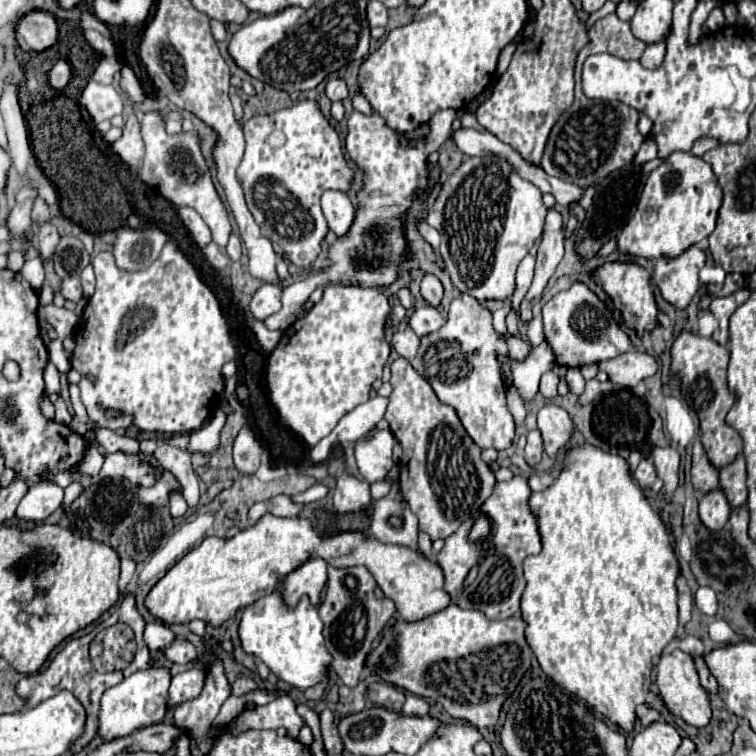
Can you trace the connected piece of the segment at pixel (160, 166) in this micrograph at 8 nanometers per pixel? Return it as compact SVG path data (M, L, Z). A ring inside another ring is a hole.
M146 112L142 118L142 138L146 142L146 156L140 168L140 178L148 188L154 188L160 196L164 196L174 206L188 206L194 208L202 220L210 226L212 238L218 246L228 244L230 236L230 220L222 200L216 194L212 184L208 166L202 158L198 138L194 132L182 132L178 136L168 136L164 130L162 116L156 112Z

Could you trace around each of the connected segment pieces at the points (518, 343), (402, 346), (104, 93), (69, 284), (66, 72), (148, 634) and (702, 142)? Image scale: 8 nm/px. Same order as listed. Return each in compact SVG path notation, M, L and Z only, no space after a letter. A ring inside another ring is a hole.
M512 336L508 340L508 352L510 352L510 358L516 360L516 362L524 362L528 358L528 352L530 352L530 346L526 342L522 342L520 338Z
M406 328L406 330L398 330L394 332L392 336L392 348L402 356L406 358L408 362L414 360L414 354L418 354L418 348L420 348L420 338L412 332L412 328Z
M90 80L82 92L80 102L86 106L90 116L94 118L94 126L110 121L116 114L122 114L122 98L114 90L114 86L104 86Z
M72 276L72 278L62 280L62 294L64 294L66 300L78 302L78 300L82 298L82 284L80 284L80 278L78 278L78 276Z
M62 58L54 64L54 68L50 70L48 74L48 84L50 88L64 88L72 78L72 70L70 70L70 64Z
M154 620L154 622L146 624L144 638L146 638L146 644L150 646L150 650L156 652L156 650L168 648L176 640L176 634L166 624L162 624L160 620Z
M700 138L696 144L694 144L694 148L692 148L692 154L694 156L704 156L708 150L712 150L714 146L718 146L718 142L714 142L712 138Z

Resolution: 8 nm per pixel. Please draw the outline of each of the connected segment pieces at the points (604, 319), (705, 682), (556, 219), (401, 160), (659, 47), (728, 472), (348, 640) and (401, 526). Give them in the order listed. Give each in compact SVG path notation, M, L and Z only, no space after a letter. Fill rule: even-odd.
M576 282L572 288L556 294L542 308L544 318L544 336L550 344L554 358L560 366L582 368L586 364L598 364L602 360L616 358L630 350L630 340L614 320L612 312L590 292L584 284Z
M696 654L694 656L694 664L696 664L696 670L698 670L698 676L700 676L700 684L708 690L708 692L716 692L718 690L718 682L716 678L710 674L706 662L704 662L704 654Z
M550 210L544 224L544 236L538 248L536 258L536 274L526 292L524 302L532 302L534 296L542 296L550 276L554 274L558 262L564 256L564 232L562 232L562 216L556 210Z
M442 110L442 114L434 114L434 118L428 122L430 134L426 138L420 138L420 146L412 146L408 140L400 140L376 112L372 116L352 112L352 116L348 118L346 150L366 176L364 188L358 194L358 212L354 218L354 226L350 228L350 234L346 234L346 238L338 238L338 242L330 246L328 258L332 264L326 272L296 280L282 290L282 310L264 320L264 326L268 330L286 330L296 320L296 314L304 300L318 286L346 282L354 286L376 288L388 286L396 280L398 264L406 248L406 240L402 236L404 212L412 204L412 194L416 194L418 190L426 190L426 156L452 134L452 122L456 116L458 114L454 110Z
M658 42L658 44L650 44L646 46L642 58L640 58L640 64L644 68L658 68L662 64L662 58L664 58L664 52L666 52L666 44L664 42Z
M738 454L734 462L720 468L720 488L724 490L732 508L744 506L748 492L746 492L746 464L744 456Z
M328 566L328 590L318 608L318 614L324 622L324 638L326 650L332 656L332 670L334 674L346 684L356 686L360 670L370 654L370 644L388 622L388 618L396 612L392 600L378 600L374 596L376 580L364 566L350 566L350 568L336 568ZM346 578L352 578L352 586L346 584Z
M398 484L392 486L388 496L374 502L368 532L382 544L400 544L418 550L418 518L402 500Z

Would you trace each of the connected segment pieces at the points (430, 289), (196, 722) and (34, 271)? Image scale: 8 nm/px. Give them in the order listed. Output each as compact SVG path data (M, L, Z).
M426 274L420 288L422 288L422 298L430 306L434 306L434 308L440 306L440 302L442 302L442 284L434 274Z
M212 658L212 662L206 662L206 664L208 664L206 670L210 670L210 678L206 678L206 686L202 694L194 700L182 702L174 710L174 722L198 734L206 732L212 726L220 706L230 696L230 686L224 676L222 662L218 658Z
M32 258L32 260L26 260L26 264L22 266L22 276L32 284L32 288L36 292L40 292L42 288L42 282L44 282L44 266L42 266L42 260L40 258Z

